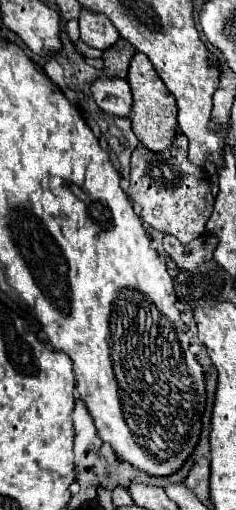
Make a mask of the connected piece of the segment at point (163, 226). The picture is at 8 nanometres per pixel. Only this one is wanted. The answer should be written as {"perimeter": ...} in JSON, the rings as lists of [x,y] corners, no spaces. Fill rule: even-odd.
{"perimeter":[[[176,133],[174,145],[162,153],[154,153],[144,145],[138,145],[132,151],[130,187],[126,193],[144,223],[156,231],[178,237],[184,245],[204,233],[214,207],[206,171],[188,161],[188,139],[184,133]]]}

